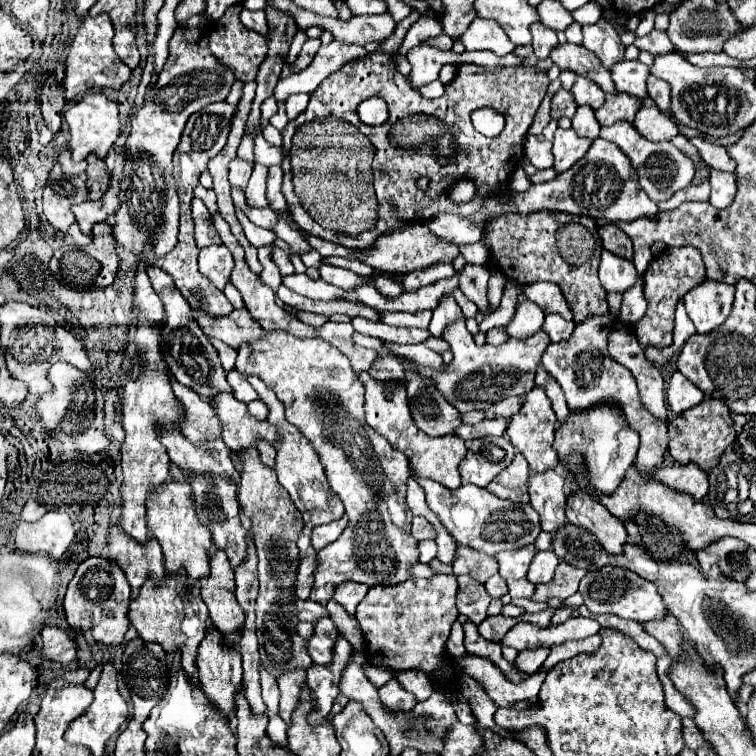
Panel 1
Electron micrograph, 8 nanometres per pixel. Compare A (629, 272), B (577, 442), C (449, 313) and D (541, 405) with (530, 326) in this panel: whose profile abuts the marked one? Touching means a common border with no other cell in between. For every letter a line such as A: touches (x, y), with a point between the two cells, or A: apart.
A: apart
B: apart
C: apart
D: apart

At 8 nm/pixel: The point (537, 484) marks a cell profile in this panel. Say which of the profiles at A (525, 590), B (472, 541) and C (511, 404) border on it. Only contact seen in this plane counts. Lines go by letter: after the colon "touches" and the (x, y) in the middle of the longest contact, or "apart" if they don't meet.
A: apart
B: touches (538, 515)
C: apart

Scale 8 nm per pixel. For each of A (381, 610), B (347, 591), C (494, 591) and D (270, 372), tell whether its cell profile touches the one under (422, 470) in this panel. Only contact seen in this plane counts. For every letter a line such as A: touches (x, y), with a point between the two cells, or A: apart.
A: apart
B: apart
C: apart
D: touches (379, 433)

